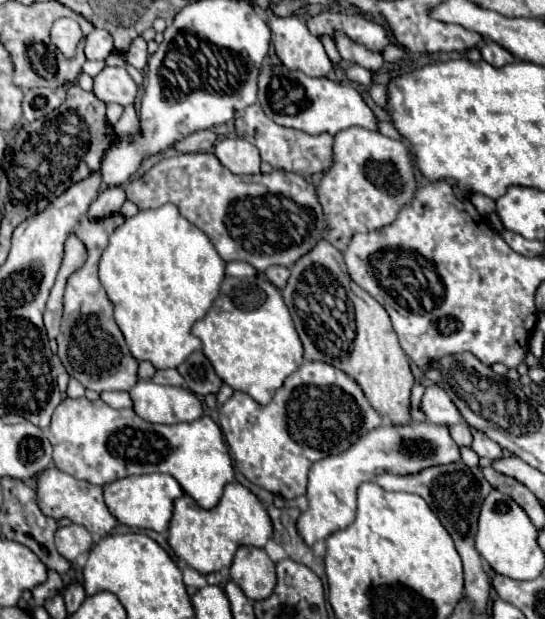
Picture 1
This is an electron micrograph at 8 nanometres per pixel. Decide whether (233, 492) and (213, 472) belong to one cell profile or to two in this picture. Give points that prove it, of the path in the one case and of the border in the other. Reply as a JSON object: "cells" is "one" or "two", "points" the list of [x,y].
{"cells":"two","points":[[185,494],[192,497],[202,509],[213,509],[220,502],[224,487],[235,480]]}

